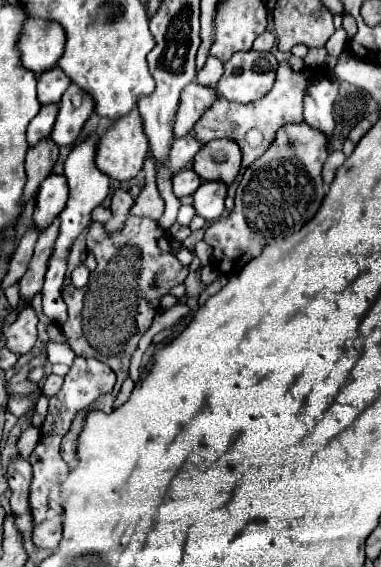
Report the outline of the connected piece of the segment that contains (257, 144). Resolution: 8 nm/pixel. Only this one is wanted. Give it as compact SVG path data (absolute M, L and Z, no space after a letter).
M283 61L283 63L279 63L275 85L265 97L251 101L247 105L231 103L223 97L217 97L215 103L195 123L193 133L201 145L205 145L213 139L231 139L231 141L239 143L241 153L243 153L243 167L249 167L257 157L261 157L269 149L269 145L275 139L275 131L279 127L283 127L285 123L301 123L303 121L303 91L309 83L319 81L323 77L325 77L325 71L295 73L291 69L291 65L287 61Z

